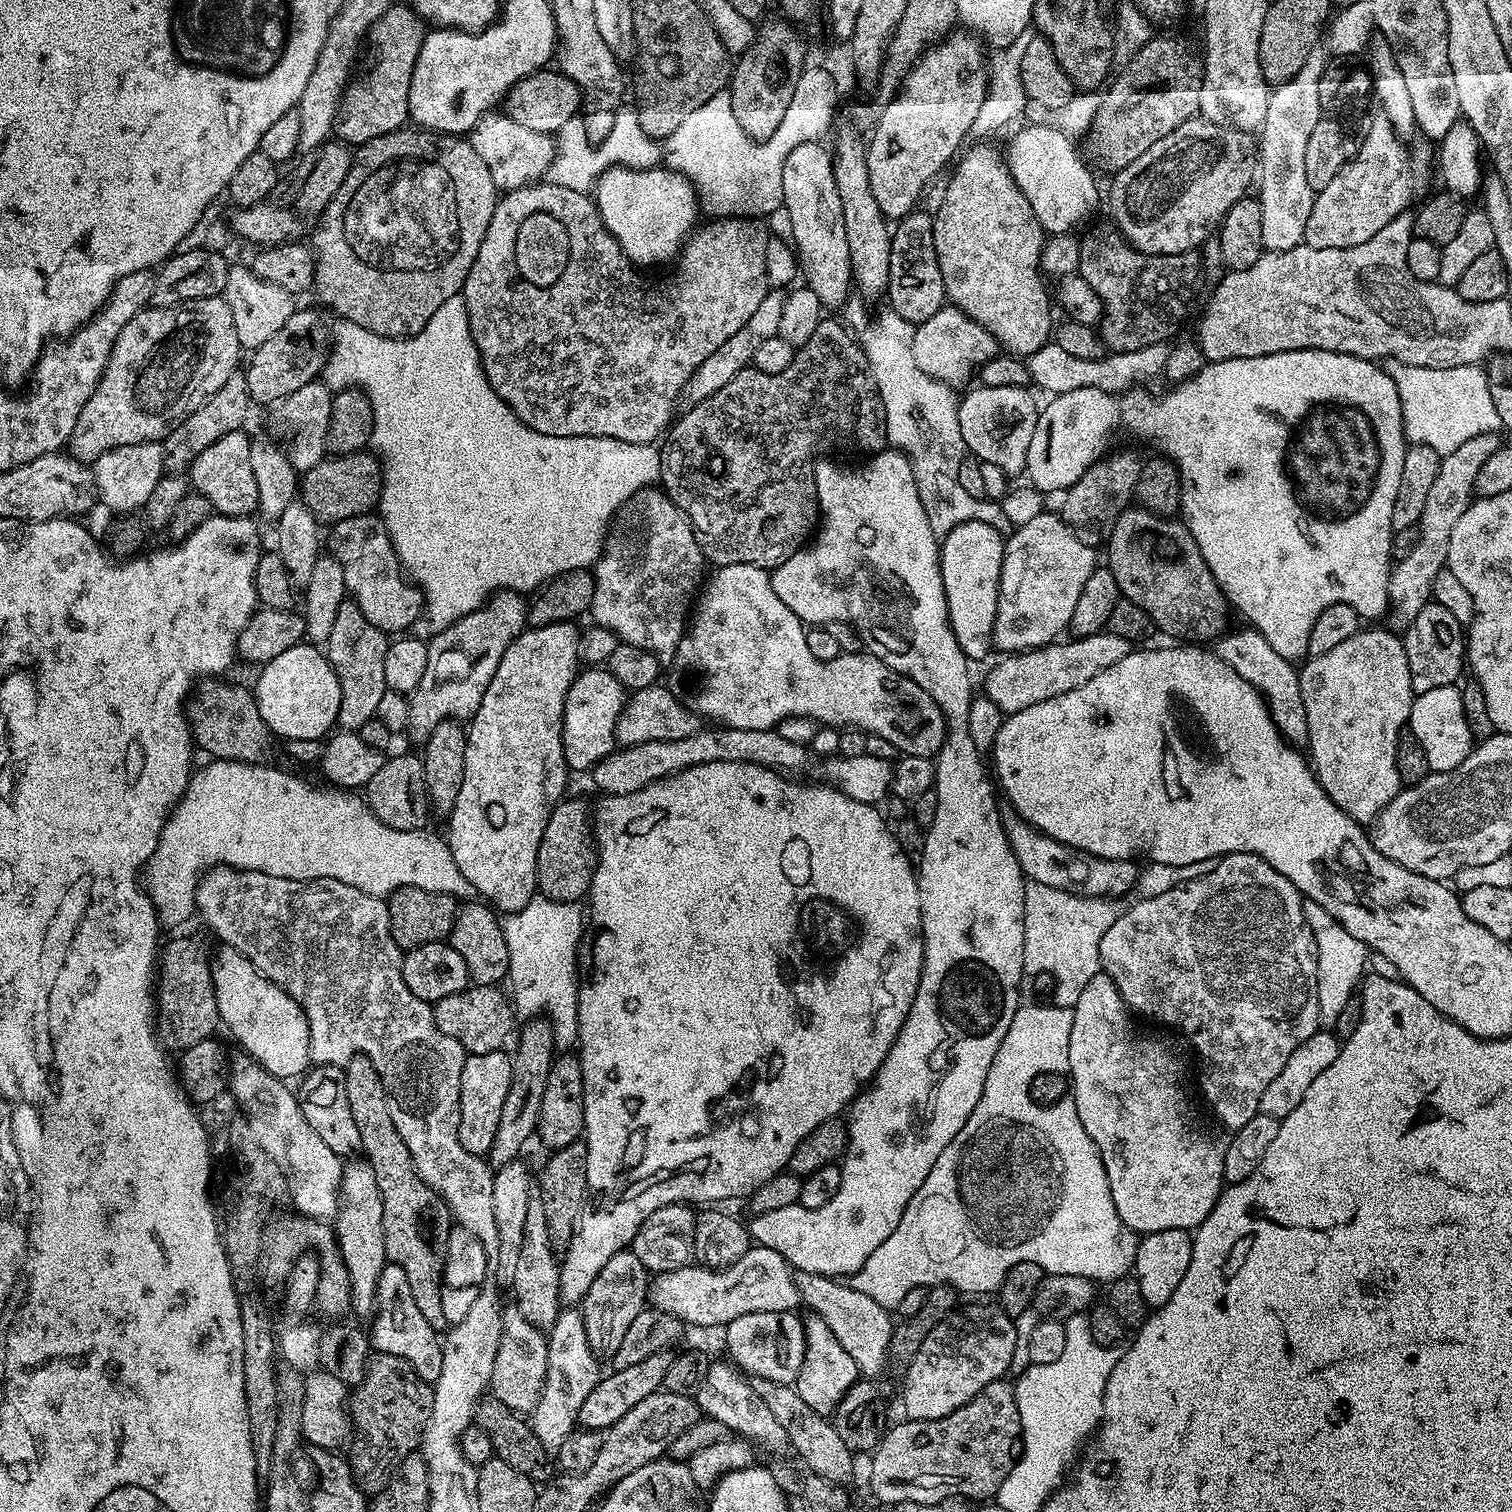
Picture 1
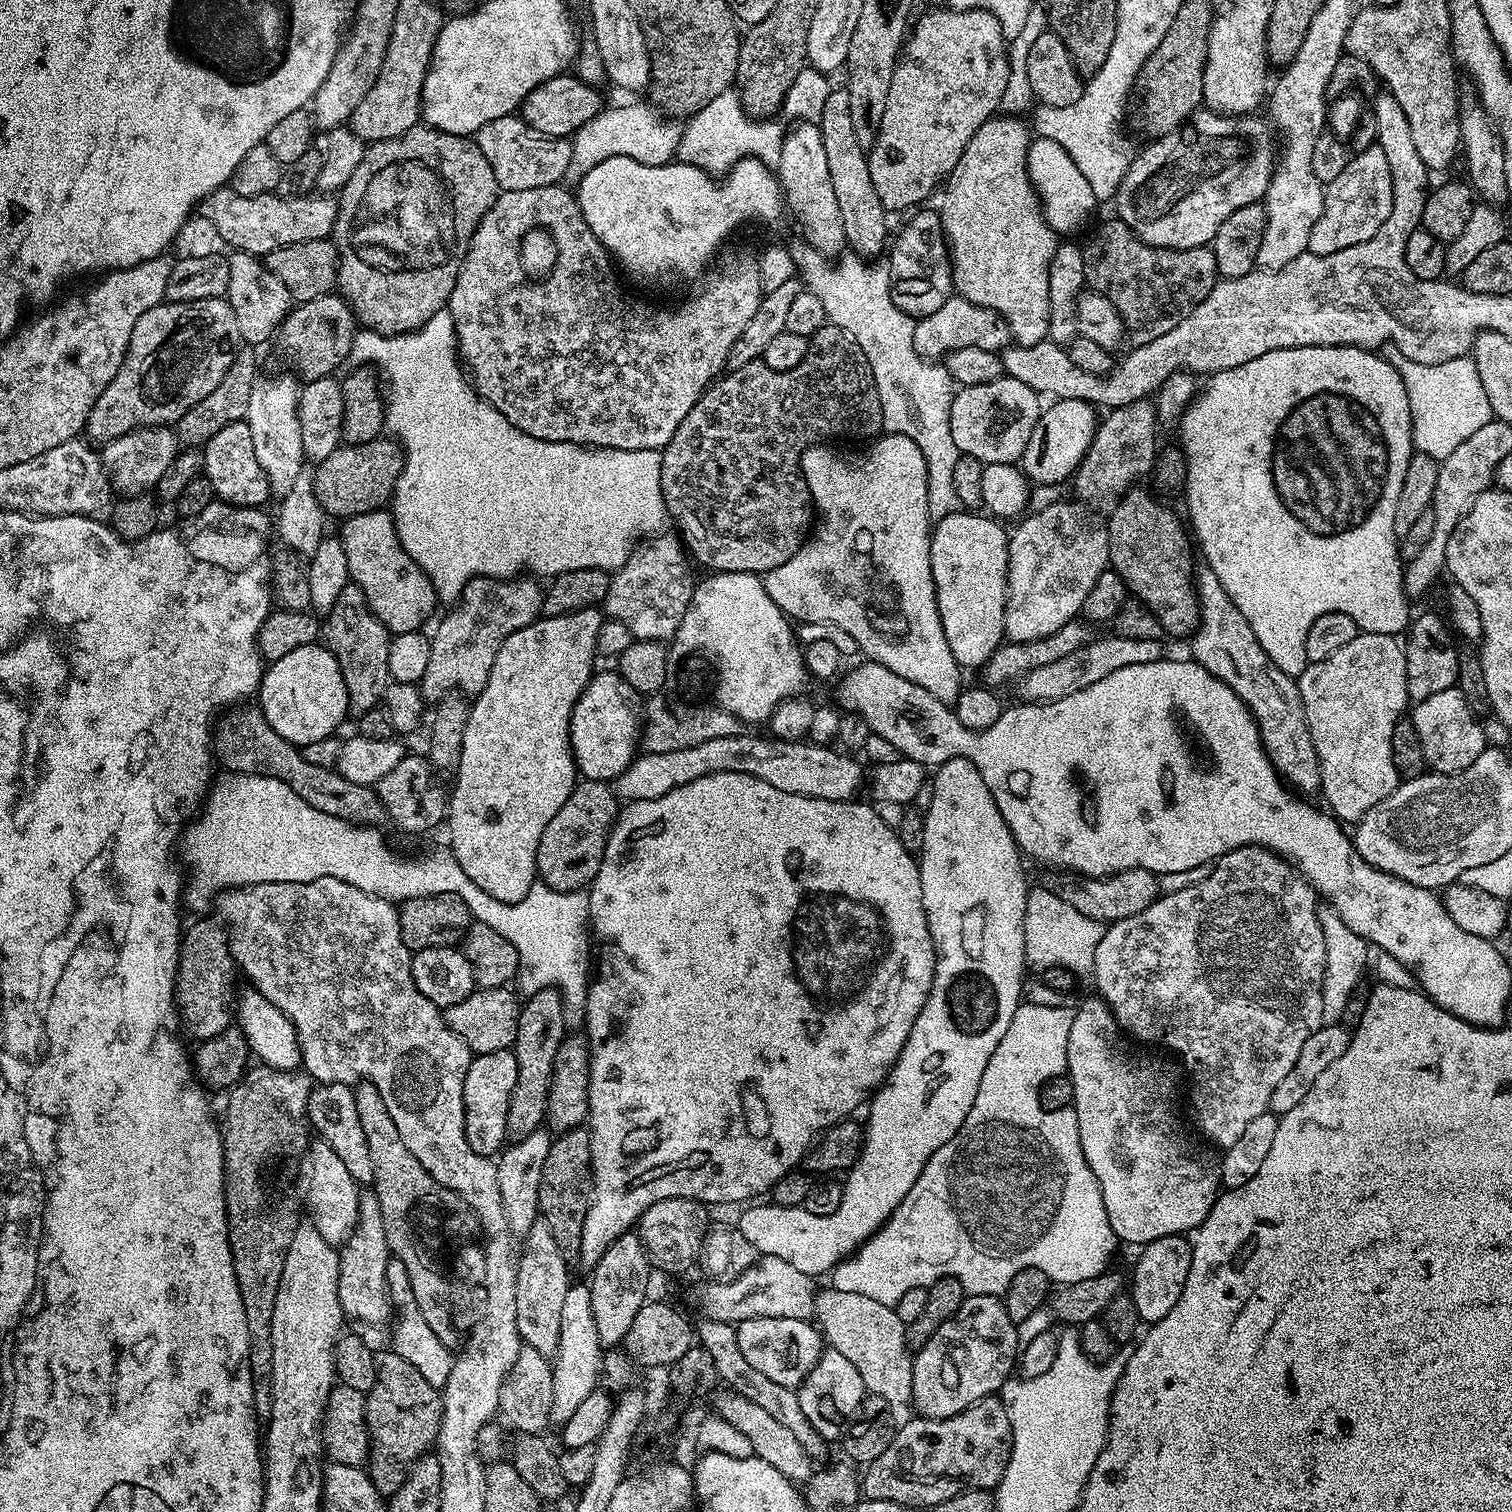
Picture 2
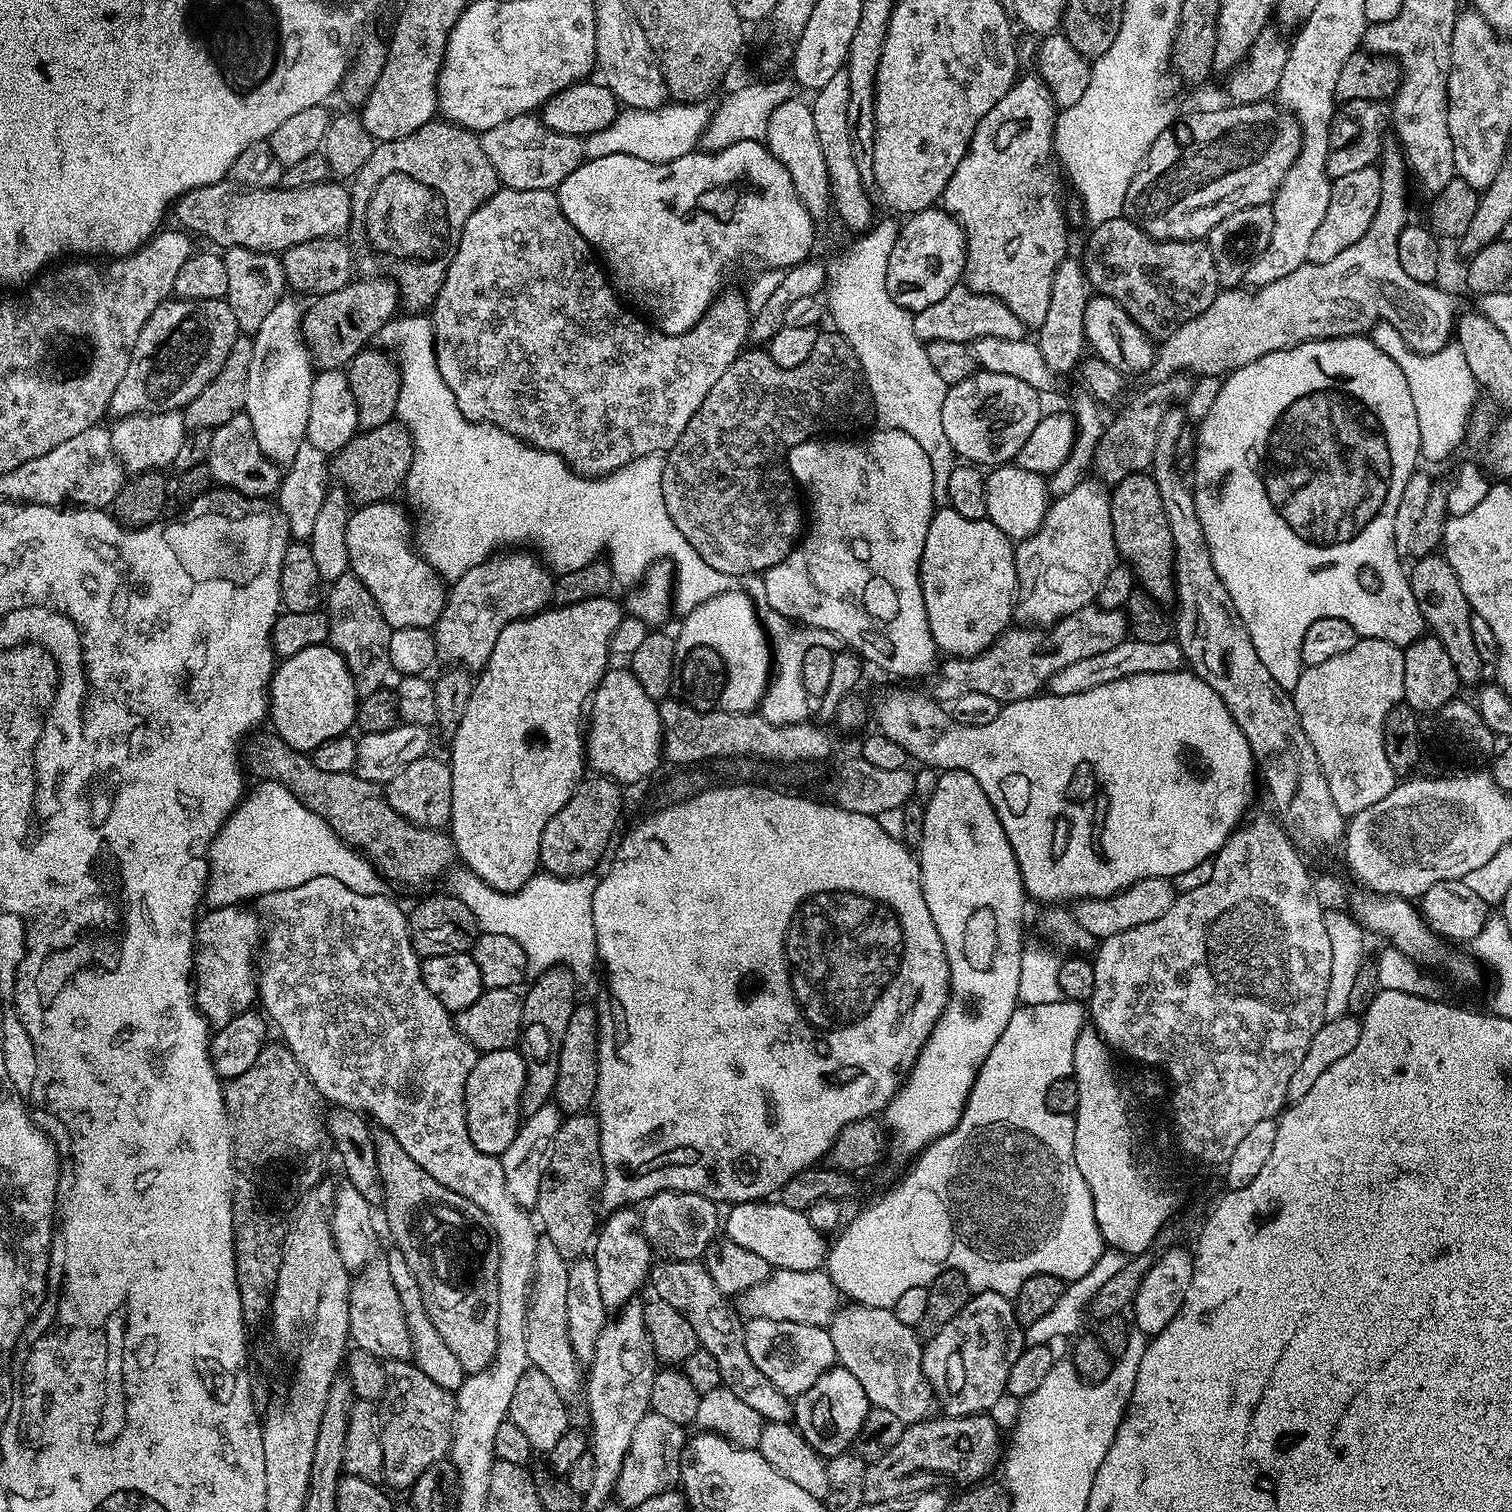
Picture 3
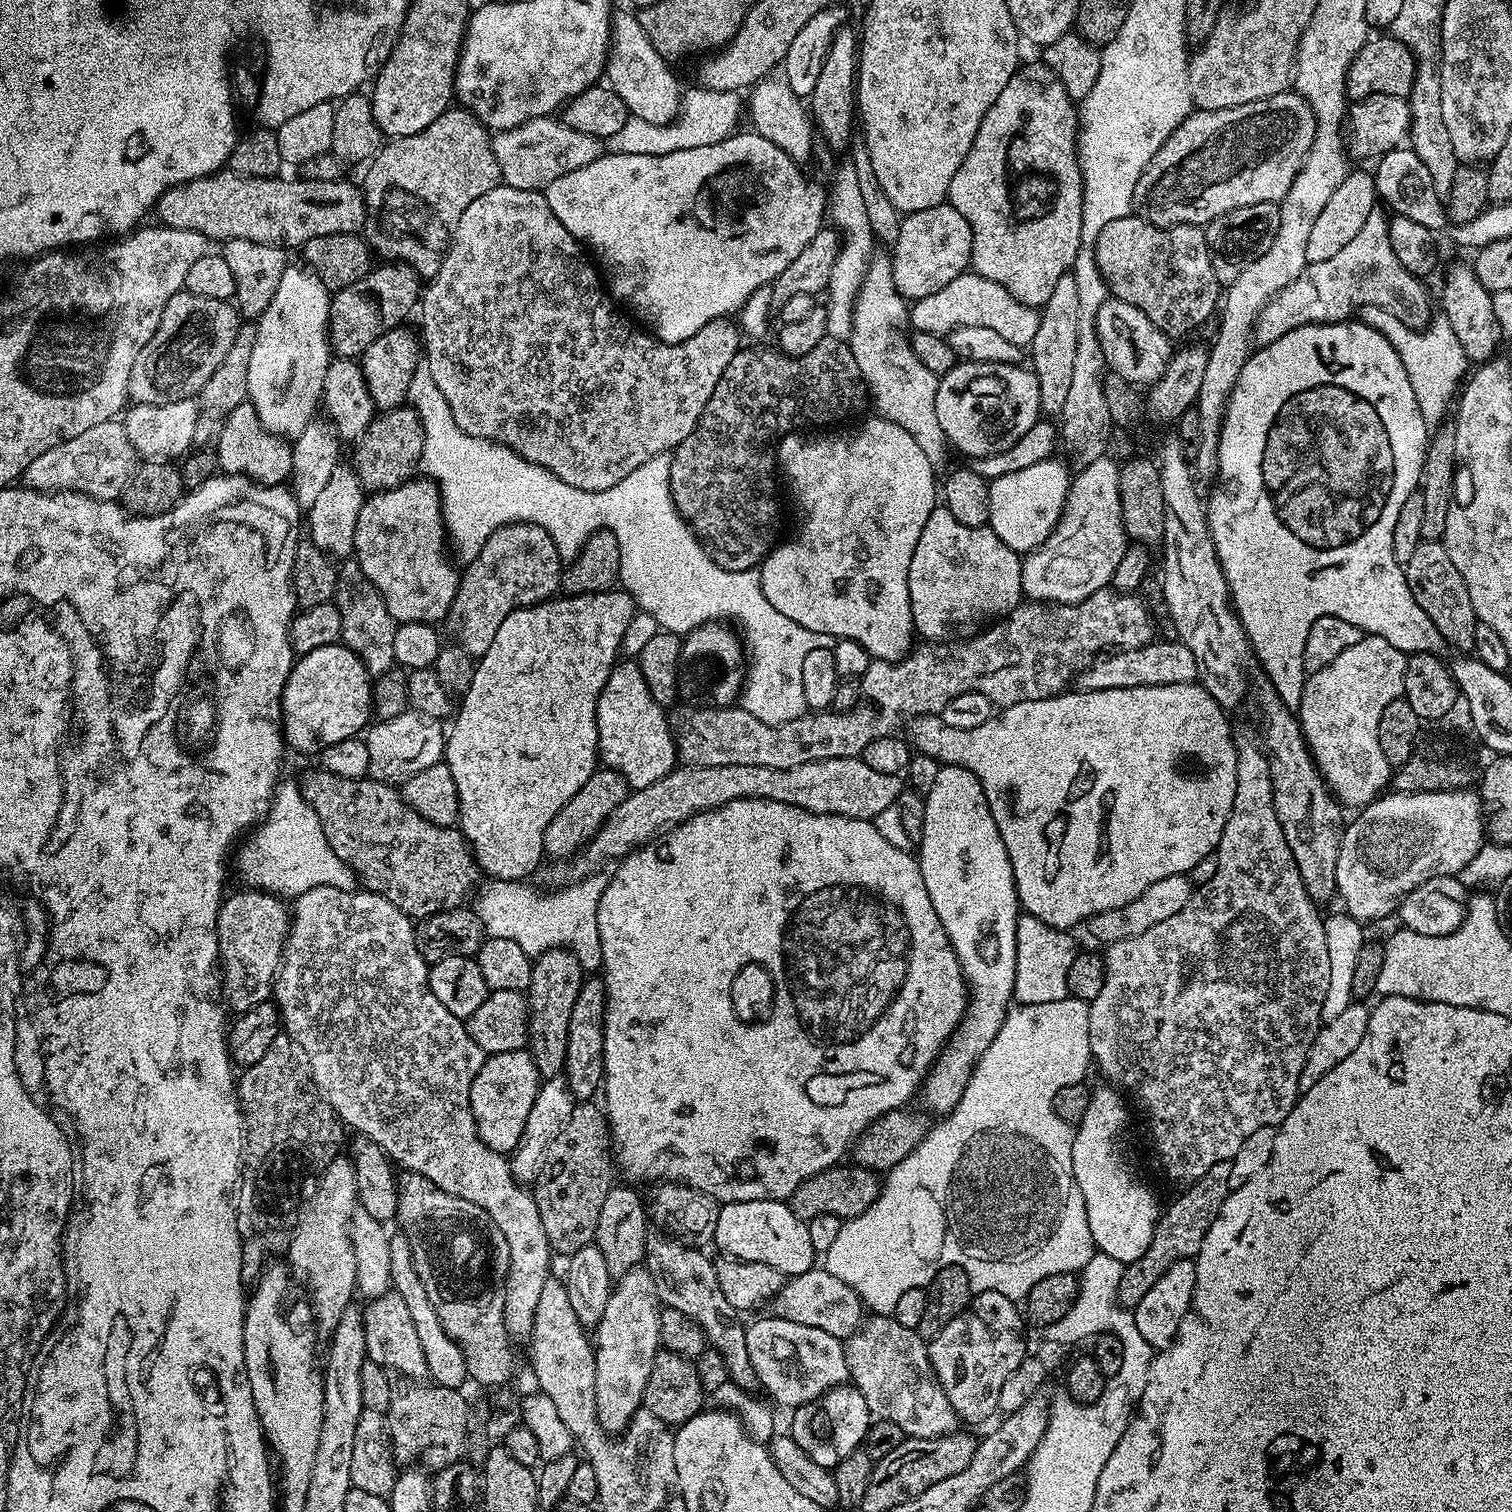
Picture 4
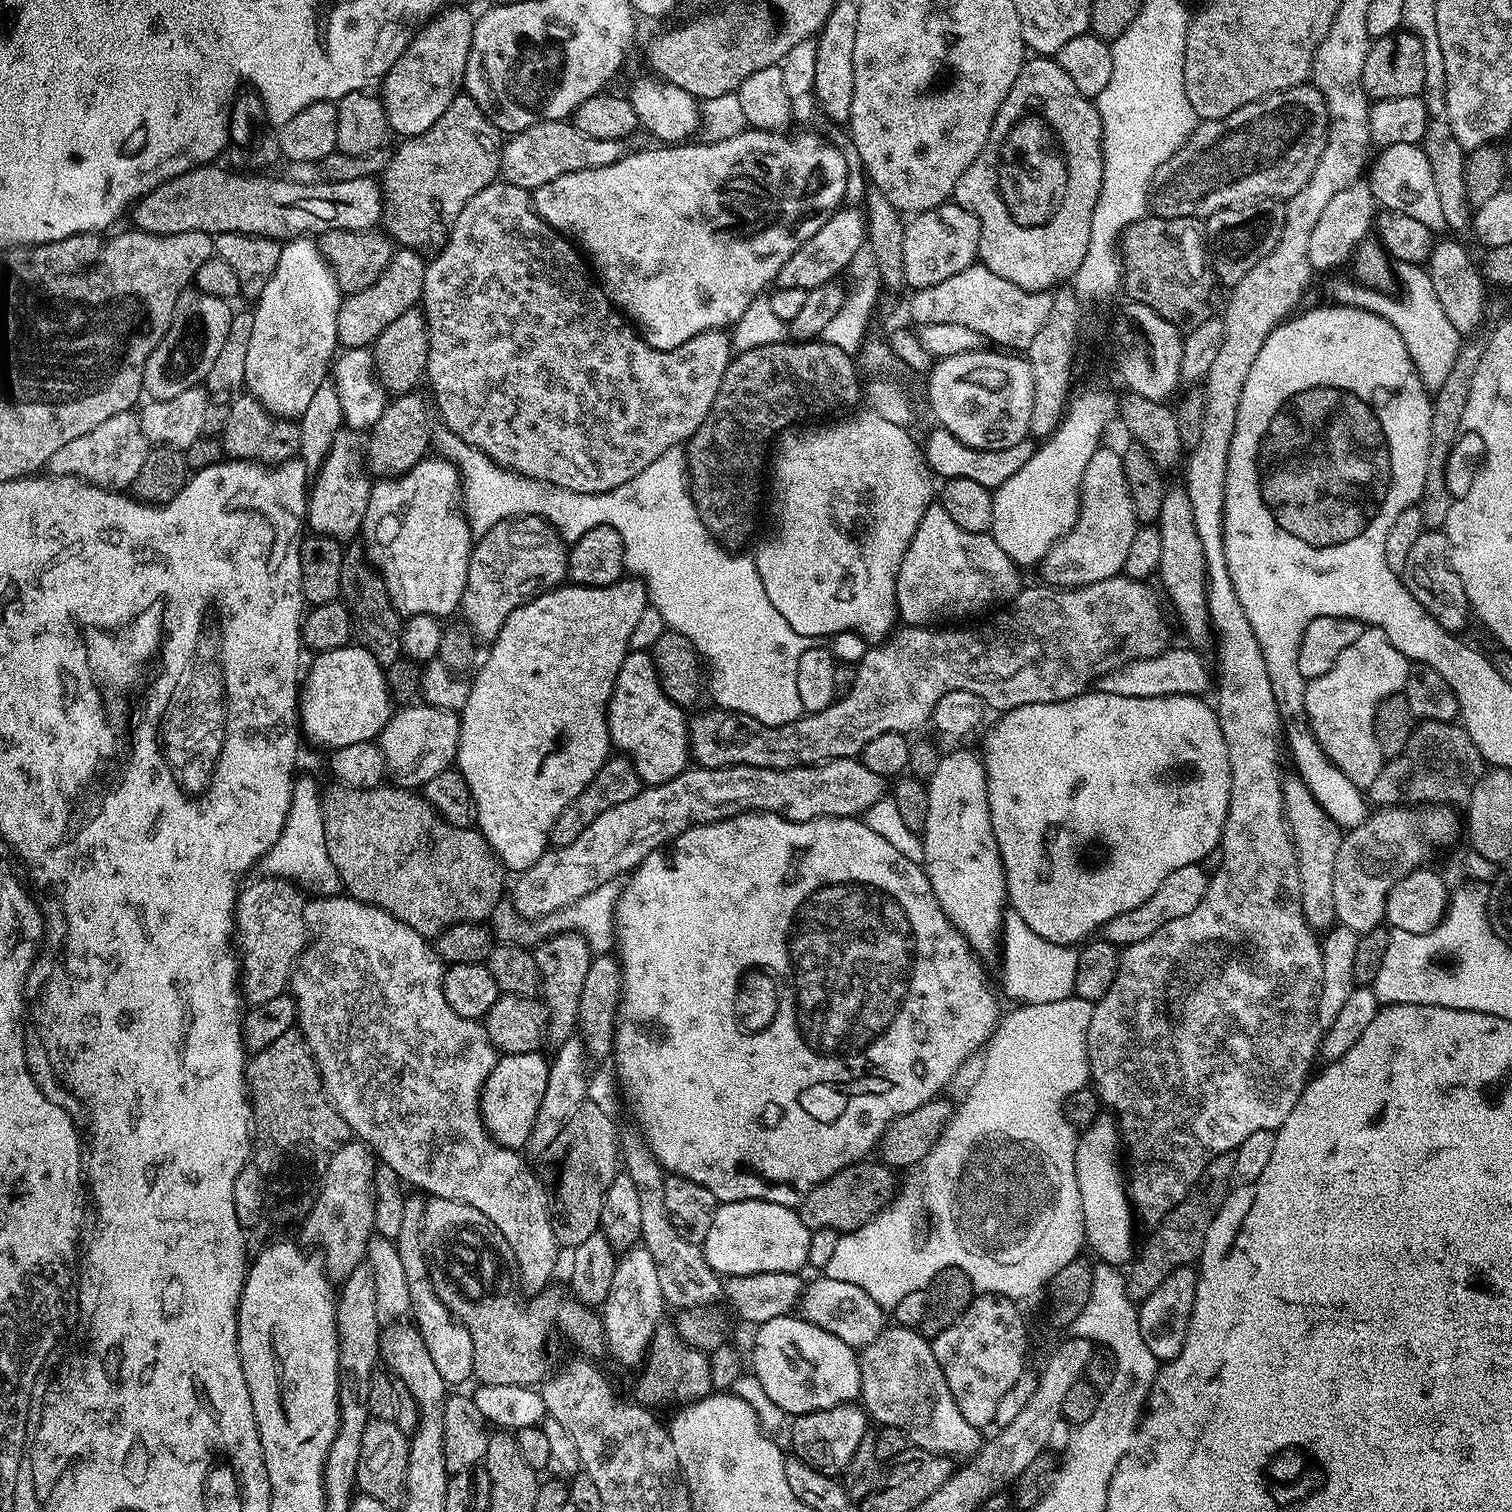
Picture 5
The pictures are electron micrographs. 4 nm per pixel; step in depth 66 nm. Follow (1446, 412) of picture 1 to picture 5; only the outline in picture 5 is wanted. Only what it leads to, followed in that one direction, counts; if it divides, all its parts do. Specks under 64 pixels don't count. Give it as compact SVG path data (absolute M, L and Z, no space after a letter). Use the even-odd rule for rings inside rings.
M1400 264L1397 269L1396 276L1400 279L1401 290L1404 291L1404 297L1401 300L1396 296L1391 296L1388 292L1379 292L1379 287L1369 286L1352 278L1334 281L1331 299L1341 304L1348 304L1351 308L1370 310L1374 314L1386 318L1386 322L1390 322L1390 326L1394 326L1394 330L1398 330L1398 334L1402 336L1402 342L1406 342L1406 350L1422 378L1424 387L1435 390L1442 386L1442 382L1446 382L1450 370L1454 367L1454 358L1458 358L1462 334L1458 330L1454 330L1450 318L1446 318L1446 310L1442 310L1442 302L1438 302L1438 294L1434 294L1434 282L1430 282L1427 267L1418 264Z

